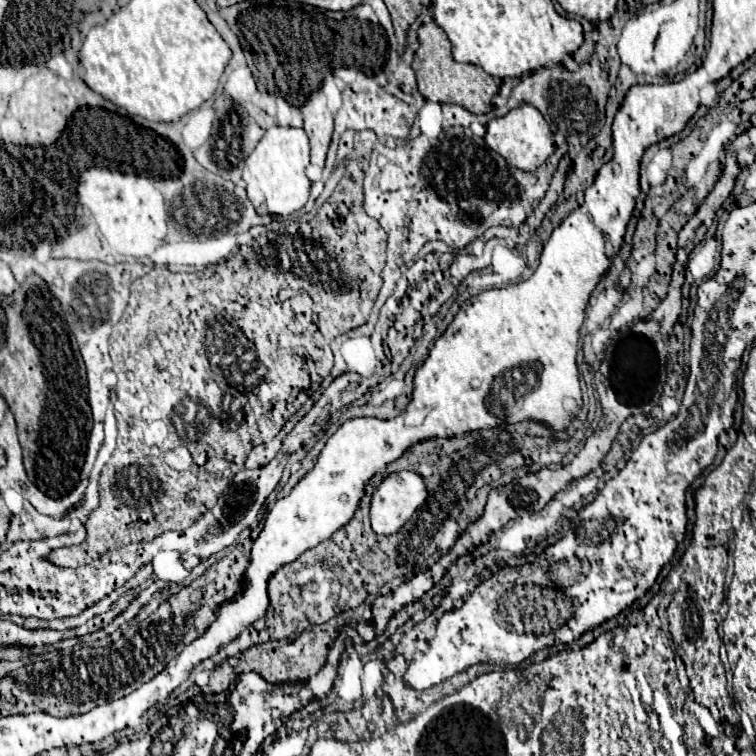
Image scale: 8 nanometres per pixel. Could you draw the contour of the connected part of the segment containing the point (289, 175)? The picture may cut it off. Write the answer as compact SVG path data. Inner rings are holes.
M273 126L265 132L253 154L247 158L243 168L243 180L247 182L247 196L255 206L257 214L277 214L277 216L291 216L293 212L301 210L309 200L311 182L305 176L305 168L309 166L309 138L301 128L283 128Z

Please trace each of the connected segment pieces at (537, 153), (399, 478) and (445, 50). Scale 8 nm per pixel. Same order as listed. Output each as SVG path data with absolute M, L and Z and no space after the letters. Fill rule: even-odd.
M523 104L515 110L511 110L503 118L491 120L487 124L485 142L493 152L501 154L507 160L507 164L511 164L523 172L533 172L551 156L551 152L555 152L555 140L553 140L553 132L551 132L549 124L541 116L541 112L529 104Z
M405 470L387 476L371 500L373 530L377 534L399 532L425 500L427 488L419 474Z
M435 22L423 24L419 28L419 50L415 52L413 68L417 72L419 92L427 100L439 102L439 104L457 104L473 114L491 112L491 100L499 92L499 86L489 74L485 74L483 68L475 64L455 62L451 56L451 42L447 40L447 34ZM485 76L487 76L487 90L485 90Z

